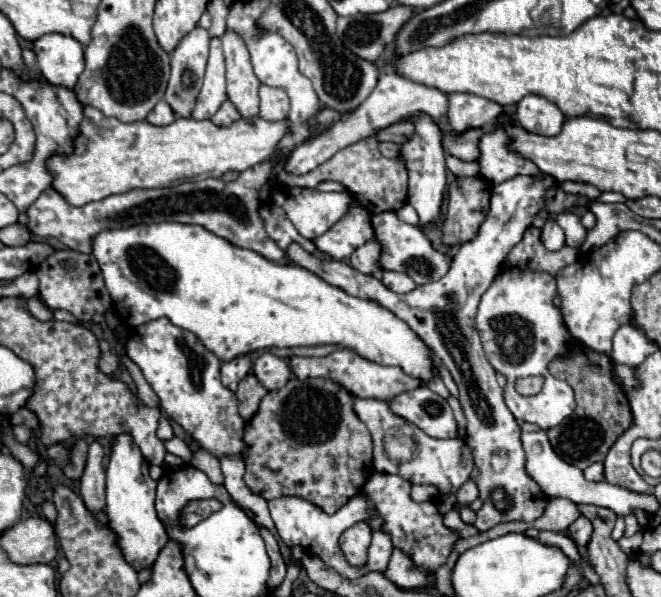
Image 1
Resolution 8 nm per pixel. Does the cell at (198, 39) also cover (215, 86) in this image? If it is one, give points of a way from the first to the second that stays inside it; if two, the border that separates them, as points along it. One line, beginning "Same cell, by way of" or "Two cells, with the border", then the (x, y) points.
Two cells, with the border (191, 117), (192, 109), (195, 107), (197, 96), (203, 85), (210, 52), (210, 37)

